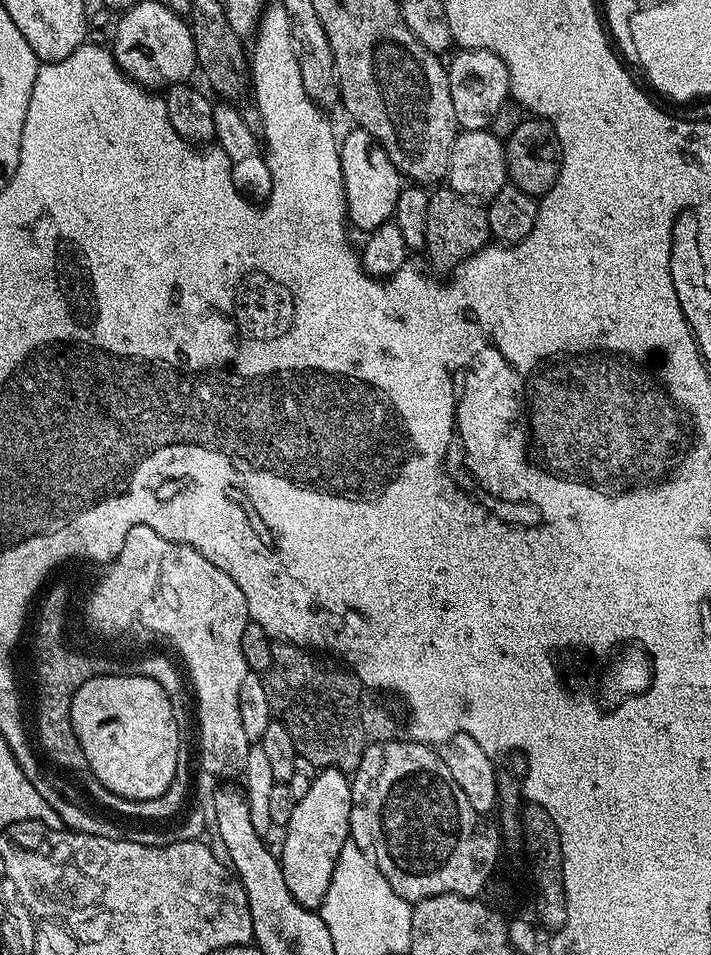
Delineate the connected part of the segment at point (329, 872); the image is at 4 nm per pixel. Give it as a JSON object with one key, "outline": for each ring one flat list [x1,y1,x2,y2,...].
{"outline":[[325,768,317,771,311,777,312,785,305,797,296,801,294,814,290,814,290,822,283,825,285,830,285,845,278,853,282,874,290,894,308,909,319,909,326,898,326,890,330,890,330,878,334,874,334,866,338,862,338,854,342,854,342,846,350,840,350,810,352,809,351,779,337,775,335,770]]}

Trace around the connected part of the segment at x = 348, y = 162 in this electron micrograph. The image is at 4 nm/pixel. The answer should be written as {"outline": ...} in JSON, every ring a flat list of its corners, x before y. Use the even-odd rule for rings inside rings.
{"outline":[[353,127,338,144,340,150,340,183,346,194,351,227,371,230,389,223,395,217,402,174,390,162,384,147,365,128]]}

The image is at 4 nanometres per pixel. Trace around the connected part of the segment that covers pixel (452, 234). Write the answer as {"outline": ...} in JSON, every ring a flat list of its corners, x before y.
{"outline":[[433,191,428,197,424,248,428,252,429,262,437,268,437,273,452,274,478,250,489,247,492,231,487,207,481,206,475,199,460,196,457,192,443,191]]}

